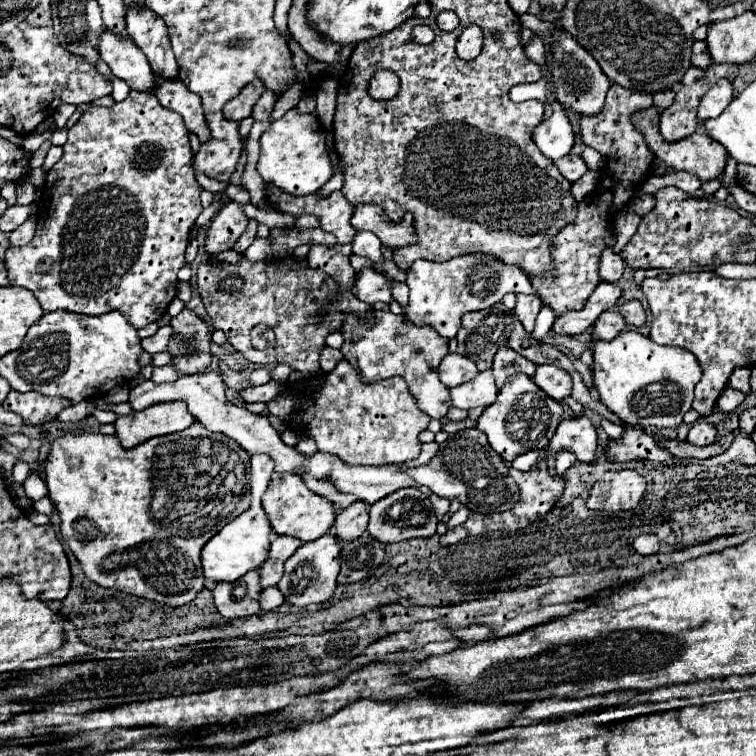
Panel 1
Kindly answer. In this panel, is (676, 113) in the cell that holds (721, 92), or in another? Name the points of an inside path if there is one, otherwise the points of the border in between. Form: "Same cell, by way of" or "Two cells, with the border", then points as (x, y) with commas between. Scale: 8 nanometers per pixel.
Two cells, with the border (700, 123), (697, 112), (702, 97), (704, 97), (704, 95), (720, 79), (728, 78), (730, 81), (733, 82)

